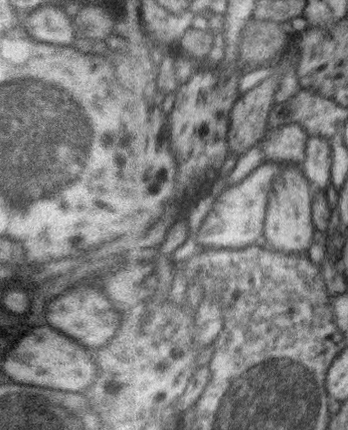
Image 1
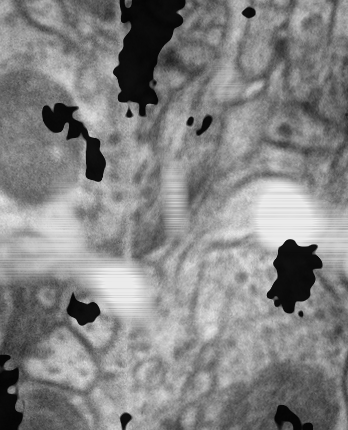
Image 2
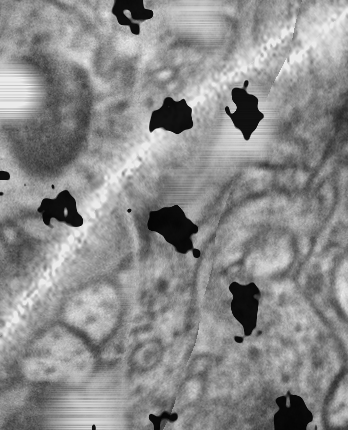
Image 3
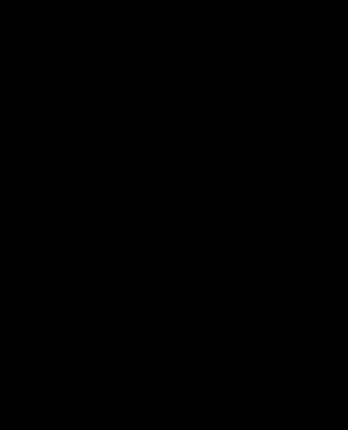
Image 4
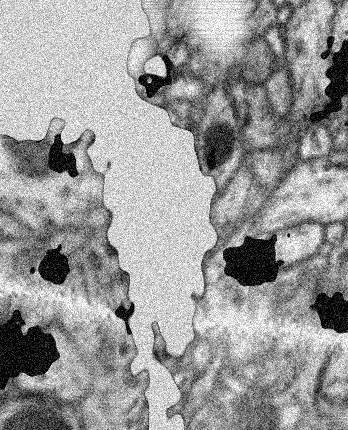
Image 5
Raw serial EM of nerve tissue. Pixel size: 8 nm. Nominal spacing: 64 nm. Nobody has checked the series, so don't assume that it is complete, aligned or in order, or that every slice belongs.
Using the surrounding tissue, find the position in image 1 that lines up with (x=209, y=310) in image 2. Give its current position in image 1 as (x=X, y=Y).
(x=214, y=307)

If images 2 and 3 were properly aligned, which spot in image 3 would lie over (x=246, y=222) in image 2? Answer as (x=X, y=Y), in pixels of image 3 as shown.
(x=232, y=250)

